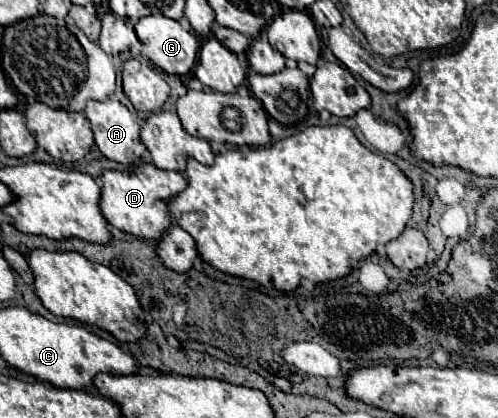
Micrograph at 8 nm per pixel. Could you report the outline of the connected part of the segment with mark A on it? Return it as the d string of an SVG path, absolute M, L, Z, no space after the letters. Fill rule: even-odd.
M110 98L106 102L96 102L96 100L90 100L86 104L86 110L84 110L90 126L92 126L92 132L94 132L94 140L96 140L96 146L98 150L108 158L108 160L114 160L114 162L120 162L120 164L136 164L140 162L142 154L146 152L146 146L140 142L140 126L136 122L136 118L130 114L130 110L116 98Z

